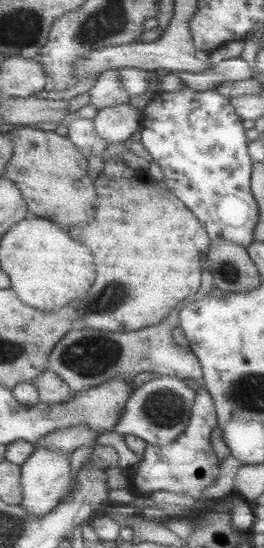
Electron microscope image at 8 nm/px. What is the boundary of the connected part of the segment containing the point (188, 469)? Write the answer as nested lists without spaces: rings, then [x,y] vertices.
[[[202,386],[197,390],[197,399],[186,430],[168,446],[147,443],[144,462],[139,463],[135,476],[129,477],[131,492],[148,496],[151,492],[167,490],[176,494],[203,499],[203,492],[221,476],[223,460],[216,454],[212,444],[212,433],[219,426],[213,394]]]

